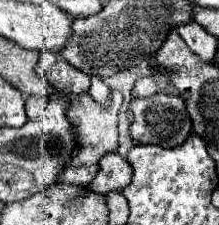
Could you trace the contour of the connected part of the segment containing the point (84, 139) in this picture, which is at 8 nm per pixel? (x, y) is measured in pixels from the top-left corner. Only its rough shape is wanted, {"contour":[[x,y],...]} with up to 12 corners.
{"contour":[[88,92],[72,100],[78,154],[60,182],[90,184],[98,162],[118,152],[122,94],[104,110]]}

